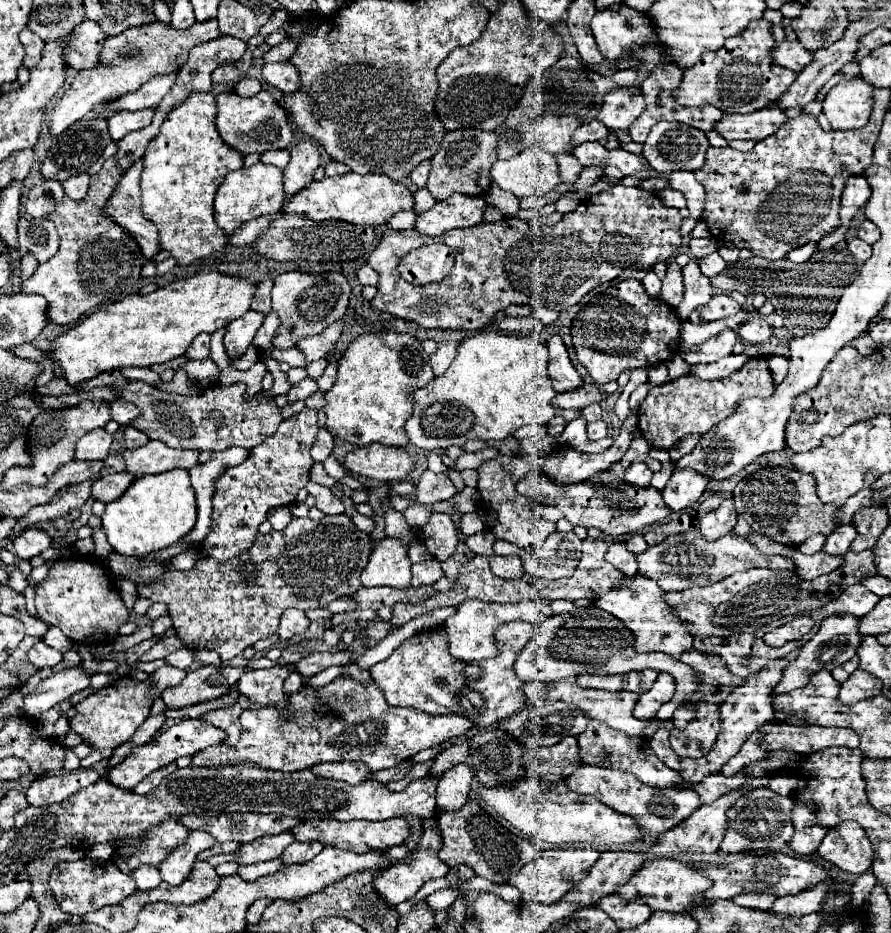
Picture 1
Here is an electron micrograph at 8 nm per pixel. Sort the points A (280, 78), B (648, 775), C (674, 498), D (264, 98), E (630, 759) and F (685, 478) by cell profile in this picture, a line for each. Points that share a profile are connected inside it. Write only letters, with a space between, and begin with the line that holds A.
A
B E
C F
D

